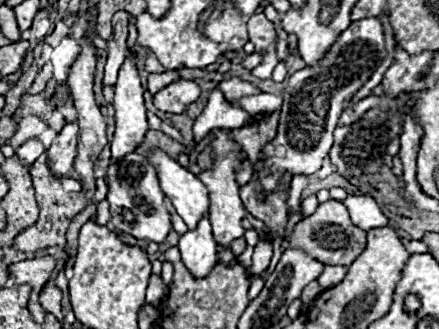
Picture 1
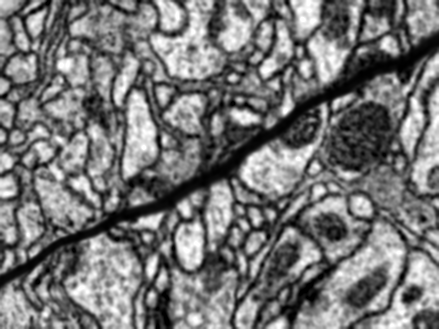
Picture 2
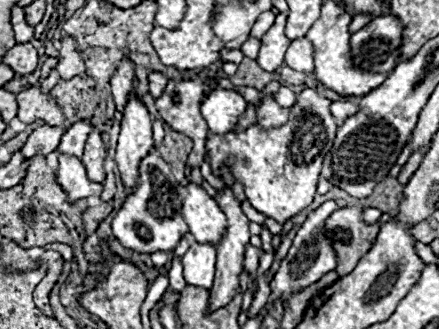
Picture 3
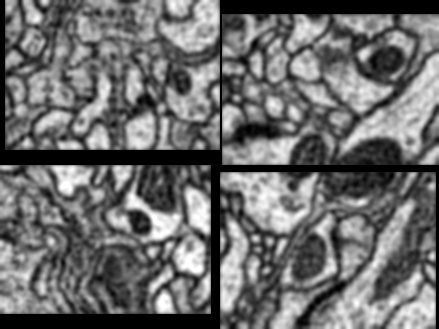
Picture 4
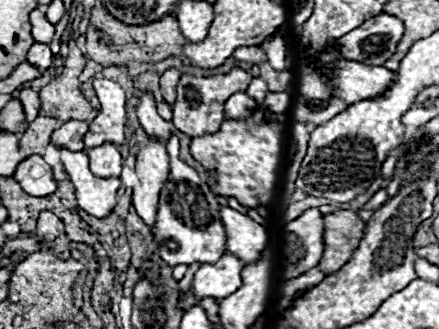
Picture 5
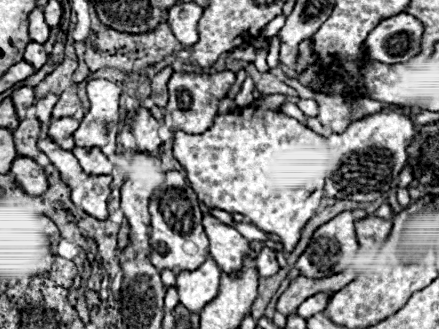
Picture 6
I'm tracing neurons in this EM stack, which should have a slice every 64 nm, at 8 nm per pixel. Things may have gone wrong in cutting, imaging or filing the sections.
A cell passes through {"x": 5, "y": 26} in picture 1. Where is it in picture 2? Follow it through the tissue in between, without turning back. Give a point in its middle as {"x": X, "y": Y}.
{"x": 21, "y": 38}

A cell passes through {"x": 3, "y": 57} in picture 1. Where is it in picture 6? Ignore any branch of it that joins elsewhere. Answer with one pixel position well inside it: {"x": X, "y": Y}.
{"x": 35, "y": 54}

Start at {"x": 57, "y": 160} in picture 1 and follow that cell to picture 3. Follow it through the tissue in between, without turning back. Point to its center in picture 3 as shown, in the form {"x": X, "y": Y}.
{"x": 73, "y": 143}

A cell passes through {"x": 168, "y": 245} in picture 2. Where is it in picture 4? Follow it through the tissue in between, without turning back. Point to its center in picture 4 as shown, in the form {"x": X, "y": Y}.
{"x": 168, "y": 273}

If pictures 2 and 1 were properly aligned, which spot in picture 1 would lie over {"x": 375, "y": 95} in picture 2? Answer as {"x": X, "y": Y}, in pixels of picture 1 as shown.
{"x": 382, "y": 107}

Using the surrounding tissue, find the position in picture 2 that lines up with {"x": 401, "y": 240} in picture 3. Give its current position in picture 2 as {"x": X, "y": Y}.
{"x": 397, "y": 233}

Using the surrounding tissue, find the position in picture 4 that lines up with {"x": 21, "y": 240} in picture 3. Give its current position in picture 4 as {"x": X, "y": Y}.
{"x": 12, "y": 224}

